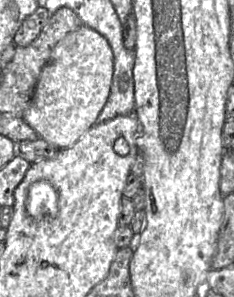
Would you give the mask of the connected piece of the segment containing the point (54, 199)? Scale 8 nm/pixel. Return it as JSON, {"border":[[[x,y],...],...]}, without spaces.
{"border":[[[36,181],[28,189],[25,200],[28,214],[35,220],[51,219],[58,213],[58,194],[47,181]]]}

